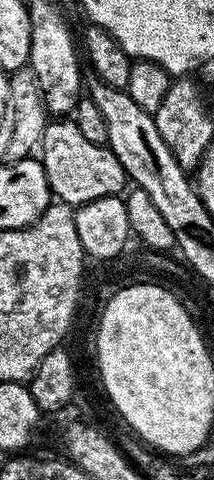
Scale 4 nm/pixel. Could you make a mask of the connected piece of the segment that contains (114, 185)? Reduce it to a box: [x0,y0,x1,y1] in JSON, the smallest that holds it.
[38,118,125,206]

